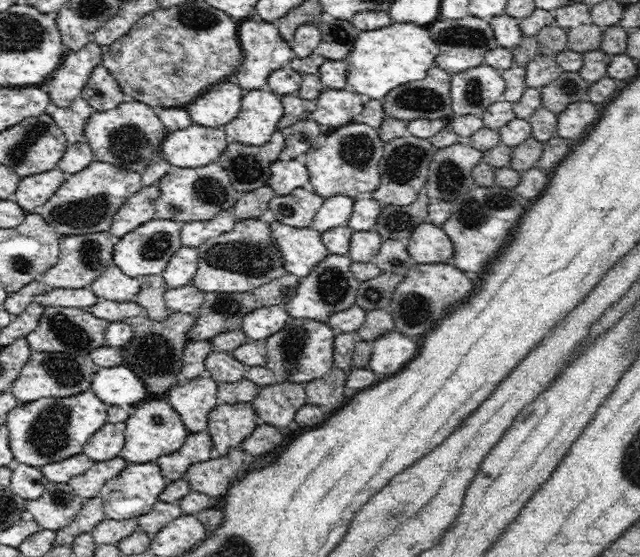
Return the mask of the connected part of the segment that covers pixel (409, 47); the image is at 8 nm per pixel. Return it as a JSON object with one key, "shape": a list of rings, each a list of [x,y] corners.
{"shape":[[[391,22],[375,31],[359,32],[353,51],[347,58],[346,83],[365,100],[381,100],[395,87],[422,80],[426,73],[435,65],[435,57],[439,55],[439,47],[431,41],[429,31],[424,26]]]}

